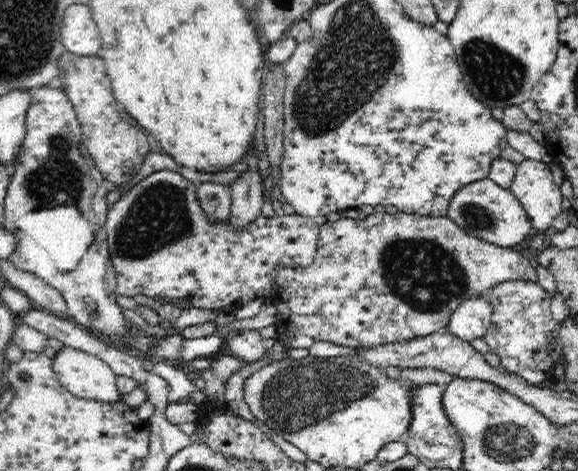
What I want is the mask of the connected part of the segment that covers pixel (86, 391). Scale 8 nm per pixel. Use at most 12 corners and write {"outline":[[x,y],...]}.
{"outline":[[64,347],[52,363],[73,396],[122,401],[98,356]]}

